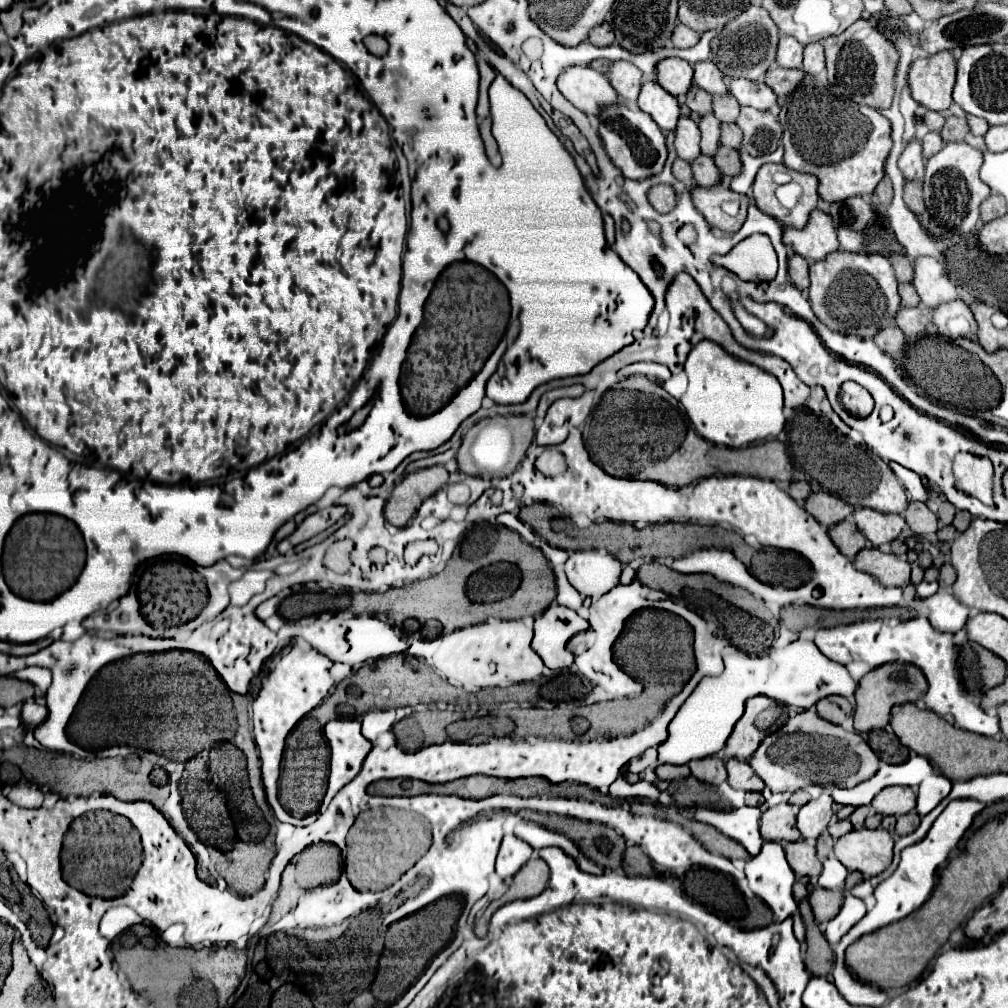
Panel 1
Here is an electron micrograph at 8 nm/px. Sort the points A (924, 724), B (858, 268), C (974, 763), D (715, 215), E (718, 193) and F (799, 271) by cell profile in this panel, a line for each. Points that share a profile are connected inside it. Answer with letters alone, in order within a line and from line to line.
A C
B
D E
F

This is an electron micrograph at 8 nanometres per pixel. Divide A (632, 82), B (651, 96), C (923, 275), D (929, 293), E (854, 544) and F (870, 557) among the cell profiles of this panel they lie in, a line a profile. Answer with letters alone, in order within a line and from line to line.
A
B
C D
E
F

